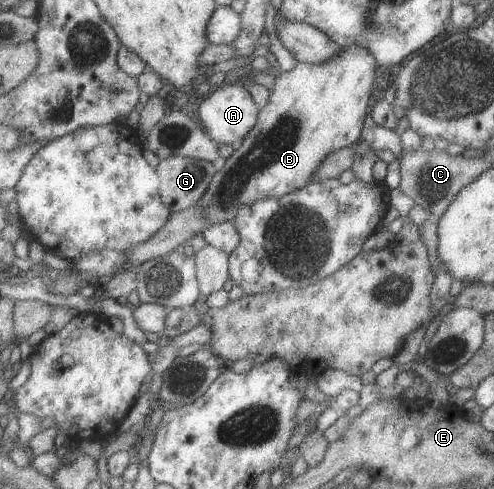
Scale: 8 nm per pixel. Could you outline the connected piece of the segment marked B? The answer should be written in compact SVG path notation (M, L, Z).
M358 46L344 48L334 59L323 64L299 62L292 71L275 74L275 85L268 105L259 111L257 125L245 137L241 146L219 164L217 174L199 201L199 209L212 224L233 222L242 208L266 198L281 198L283 195L302 189L312 182L314 175L336 150L356 144L363 137L368 117L368 101L376 81L376 68L380 66L373 53Z

